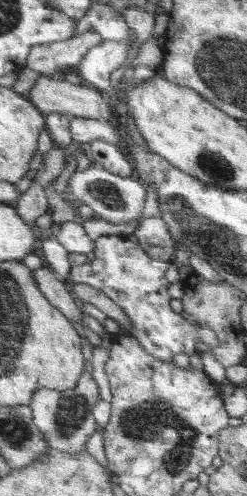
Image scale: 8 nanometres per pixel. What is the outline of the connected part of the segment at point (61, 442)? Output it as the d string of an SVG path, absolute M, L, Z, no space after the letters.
M84 372L78 384L78 387L71 390L44 388L30 402L35 413L35 422L47 435L51 447L72 455L83 454L88 439L98 431L94 408L102 397L100 384L93 373Z

